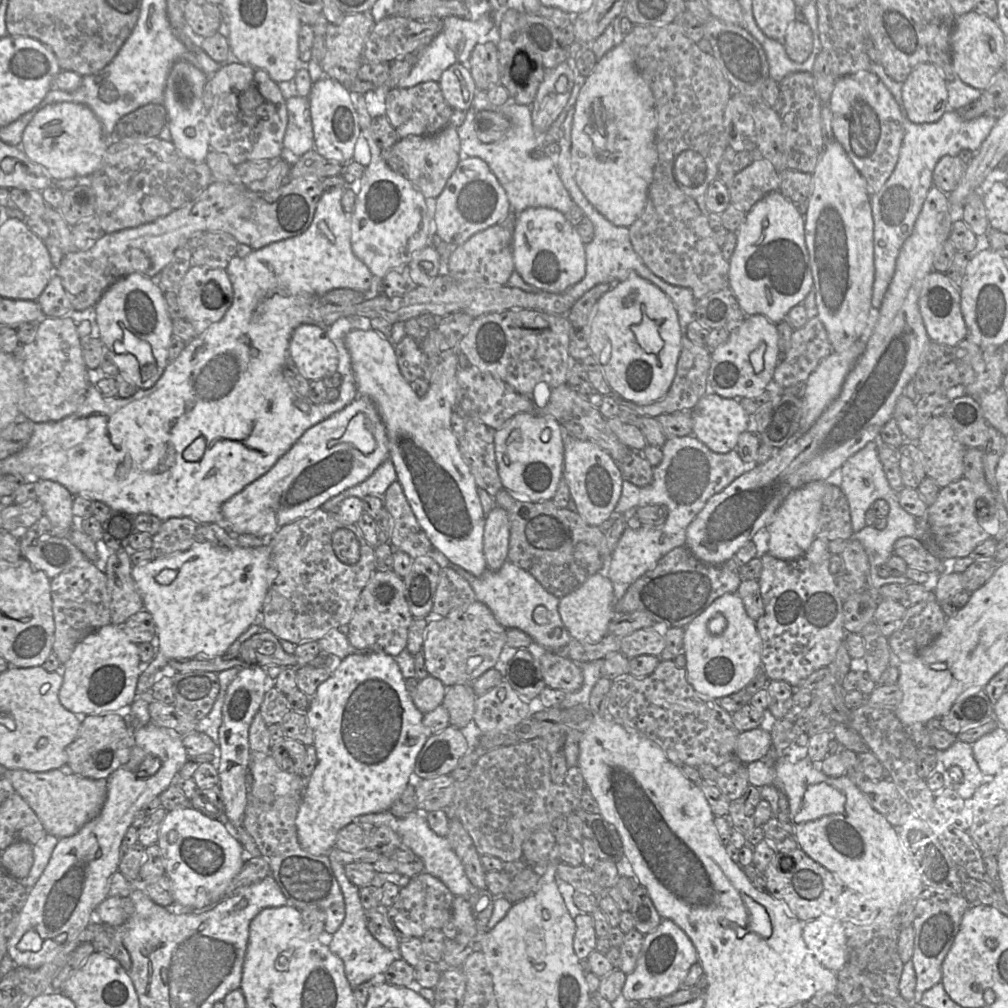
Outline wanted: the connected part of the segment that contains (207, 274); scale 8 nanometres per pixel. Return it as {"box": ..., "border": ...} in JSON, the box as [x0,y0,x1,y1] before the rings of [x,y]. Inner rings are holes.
{"box":[177,266,233,335],"border":[[[191,266],[178,288],[177,296],[183,319],[200,335],[223,318],[232,304],[233,289],[225,269]]]}

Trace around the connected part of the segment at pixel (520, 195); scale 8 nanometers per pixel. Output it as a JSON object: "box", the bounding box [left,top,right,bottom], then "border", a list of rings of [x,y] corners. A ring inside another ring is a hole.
{"box":[456,88,575,214],"border":[[[476,88],[472,105],[465,111],[465,120],[456,127],[456,131],[460,139],[462,157],[479,157],[489,166],[505,190],[514,212],[519,213],[529,207],[548,207],[566,214],[575,204],[563,185],[554,162],[539,150],[532,125],[530,106],[517,104],[510,97],[503,105],[495,106],[489,101],[487,90]],[[486,110],[501,112],[511,123],[506,136],[493,143],[481,142],[475,132],[475,115],[477,112]]]}

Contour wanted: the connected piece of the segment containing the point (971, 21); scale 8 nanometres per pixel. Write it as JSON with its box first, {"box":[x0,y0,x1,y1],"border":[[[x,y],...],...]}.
{"box":[951,9,1006,89],"border":[[[974,9],[956,16],[951,35],[951,61],[960,80],[976,89],[986,89],[1003,69],[1006,40],[997,21],[986,14]]]}

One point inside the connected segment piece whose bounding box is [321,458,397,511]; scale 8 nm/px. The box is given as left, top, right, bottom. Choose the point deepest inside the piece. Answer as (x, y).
(376, 484)

